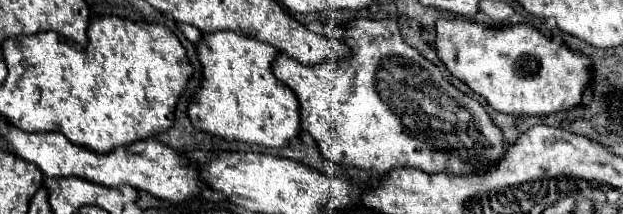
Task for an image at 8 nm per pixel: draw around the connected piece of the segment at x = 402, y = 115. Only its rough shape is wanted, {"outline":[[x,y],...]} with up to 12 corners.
{"outline":[[349,19],[349,59],[277,53],[326,159],[487,171],[507,143],[409,47]]}

